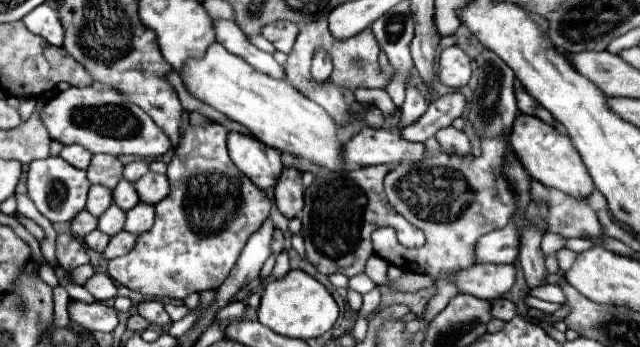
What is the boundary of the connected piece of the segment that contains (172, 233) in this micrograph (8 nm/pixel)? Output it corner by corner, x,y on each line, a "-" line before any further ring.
215,122
207,128
189,126
167,168
171,190
159,204
155,204
155,224
149,232
137,236
137,244
129,254
109,260
109,276
113,280
143,296
165,296
177,300
183,300
191,292
219,288
225,282
247,238
261,226
271,210
271,200
267,194
259,190
231,162
227,154
227,134
229,130

